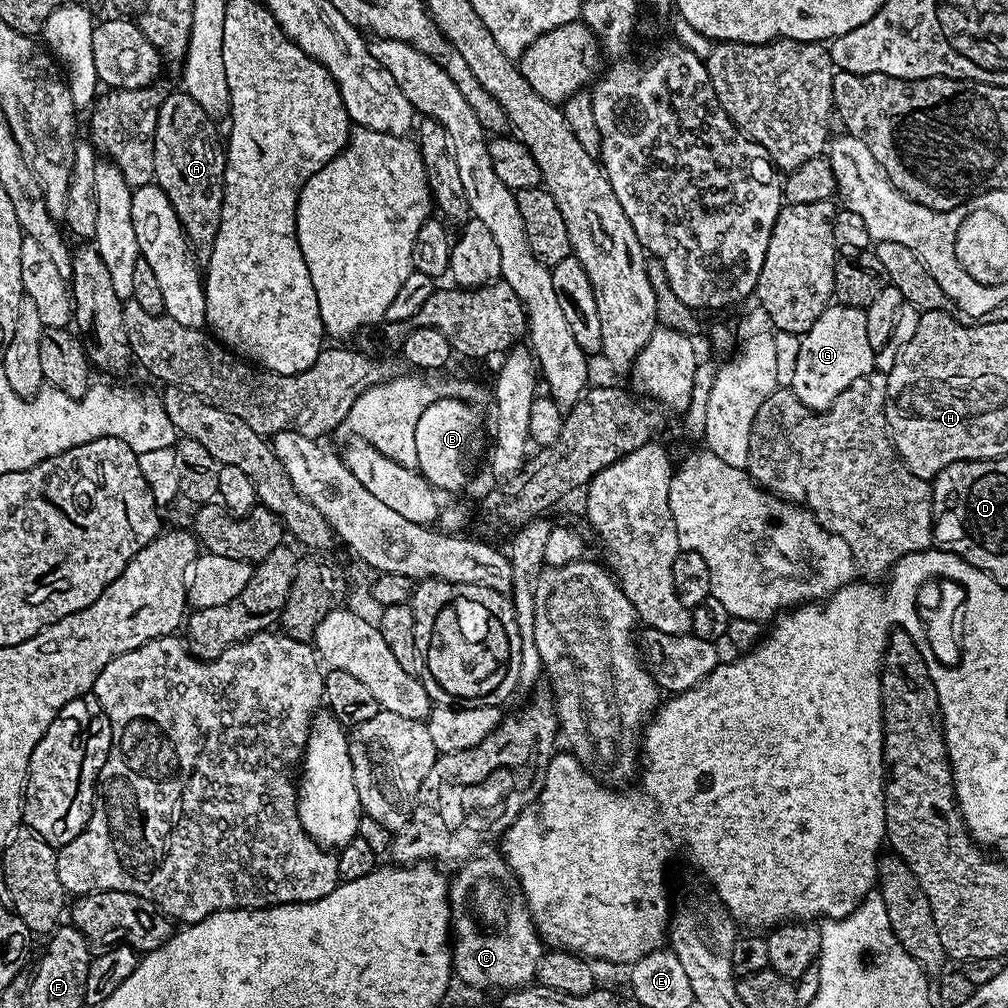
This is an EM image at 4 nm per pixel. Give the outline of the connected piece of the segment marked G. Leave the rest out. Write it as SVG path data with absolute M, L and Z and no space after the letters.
M831 303L810 326L810 330L799 337L796 348L796 361L792 364L792 381L790 387L806 407L812 412L824 412L850 386L857 378L862 378L862 374L873 371L874 349L870 346L870 338L866 338L866 314L863 308L846 306L845 304Z

